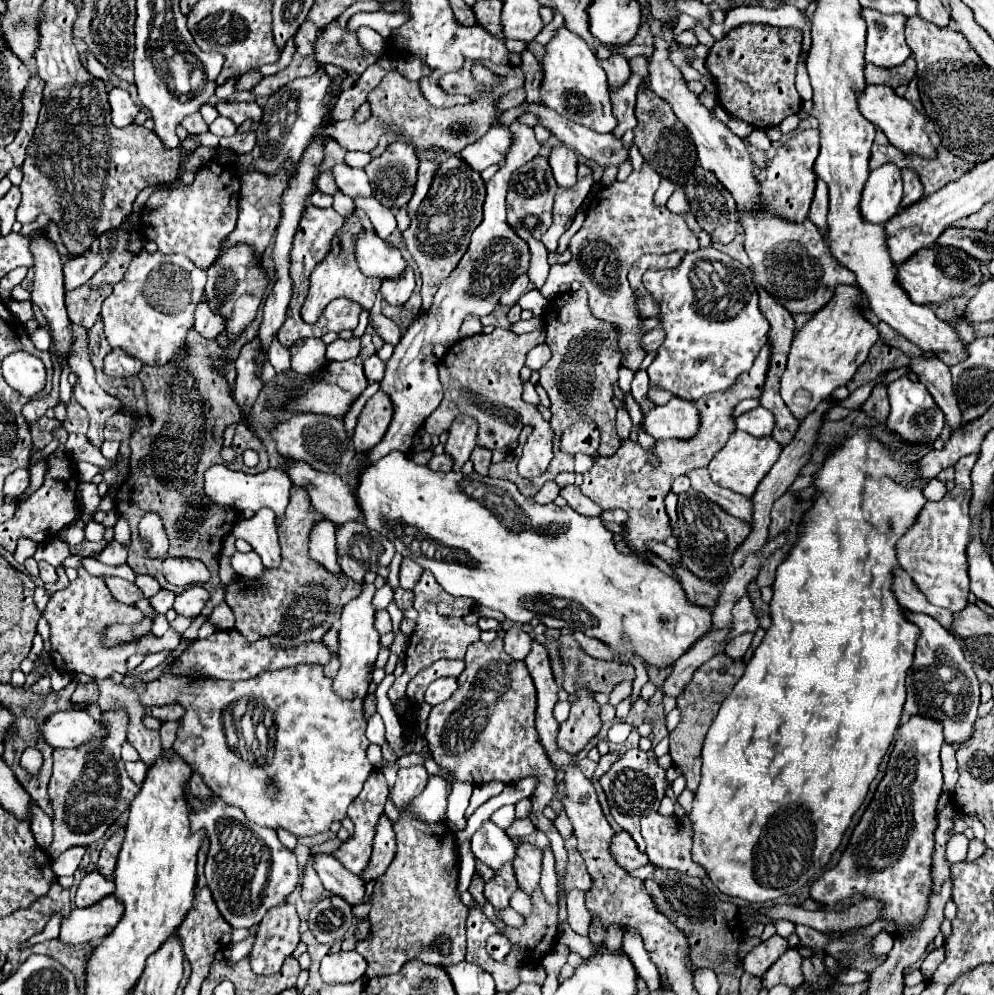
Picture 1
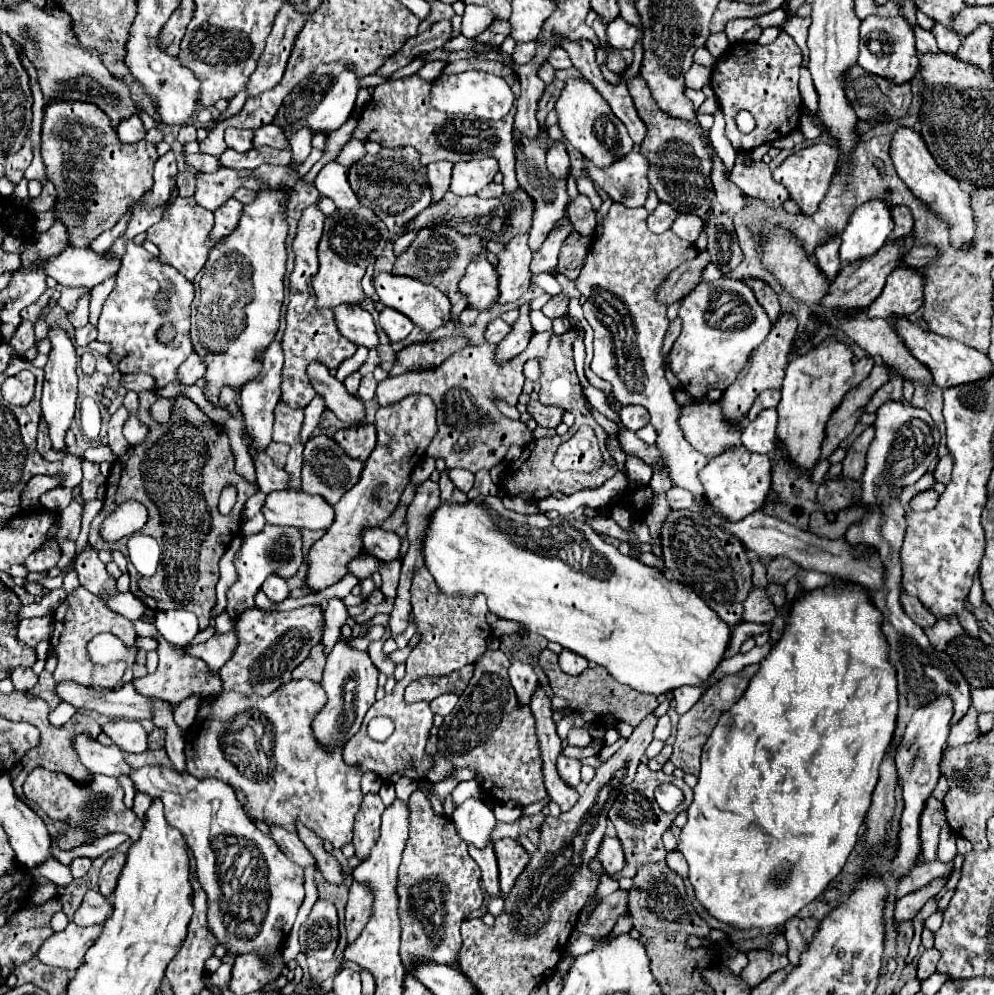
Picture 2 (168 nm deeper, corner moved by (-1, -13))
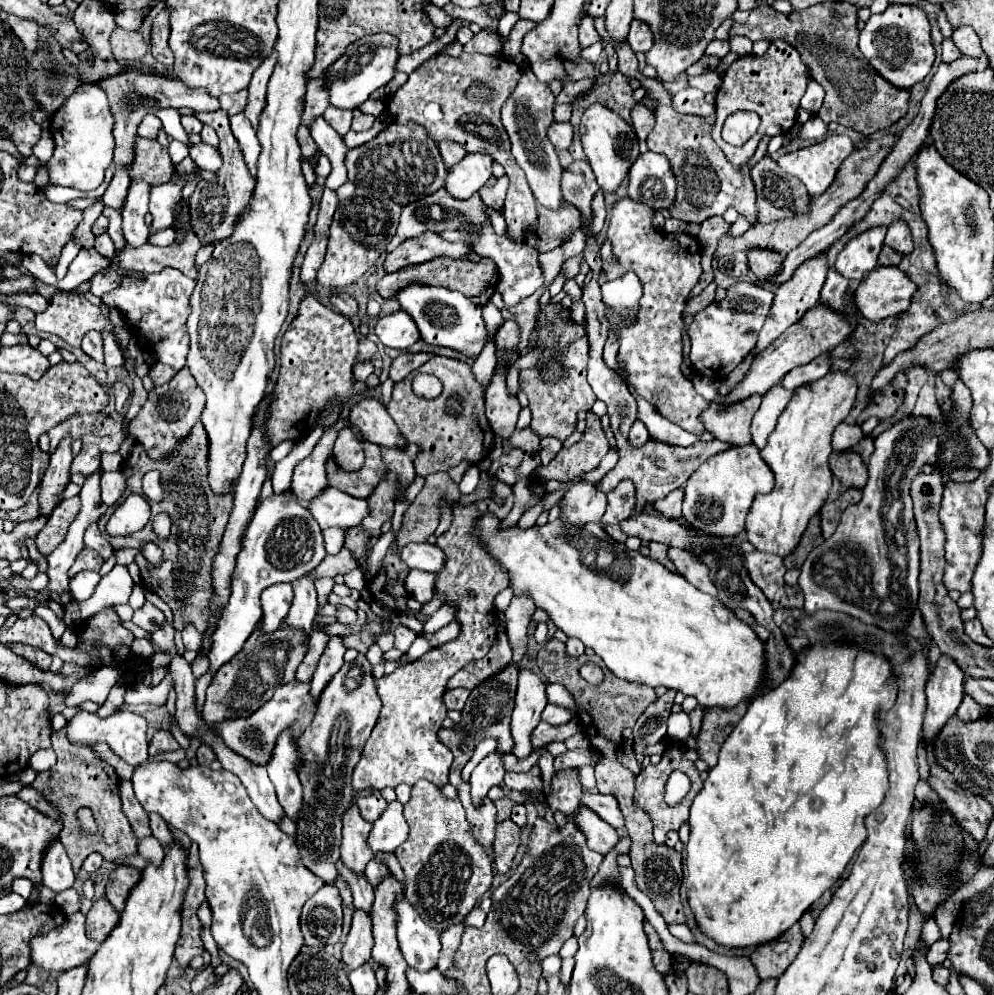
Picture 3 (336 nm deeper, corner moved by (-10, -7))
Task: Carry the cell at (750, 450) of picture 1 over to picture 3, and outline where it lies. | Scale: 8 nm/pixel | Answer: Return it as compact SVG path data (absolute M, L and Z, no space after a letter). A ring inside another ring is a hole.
M751 445L731 447L707 459L685 483L683 519L701 533L715 537L737 537L745 529L745 517L757 493L773 489L773 473L761 459L759 449Z

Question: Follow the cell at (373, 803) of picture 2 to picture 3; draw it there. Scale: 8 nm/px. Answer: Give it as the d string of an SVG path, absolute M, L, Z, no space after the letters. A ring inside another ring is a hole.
M363 789L363 791L357 793L357 807L361 809L363 819L375 821L383 813L383 809L387 807L387 801L381 797L379 791Z

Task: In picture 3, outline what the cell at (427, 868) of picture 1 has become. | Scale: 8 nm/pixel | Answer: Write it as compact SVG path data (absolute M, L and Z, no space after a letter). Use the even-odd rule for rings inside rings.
M419 781L411 789L411 799L405 803L405 819L411 833L395 851L407 877L405 895L435 931L445 931L451 923L461 923L491 889L493 861L479 847L461 801L443 797L439 787L429 781Z

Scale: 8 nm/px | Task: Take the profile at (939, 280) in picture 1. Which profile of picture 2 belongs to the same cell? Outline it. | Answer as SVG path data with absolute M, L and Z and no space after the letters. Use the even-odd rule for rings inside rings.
M902 265L886 279L880 297L876 297L874 303L868 307L868 315L882 319L890 317L892 313L902 317L912 315L922 307L922 289L922 275L916 269Z

